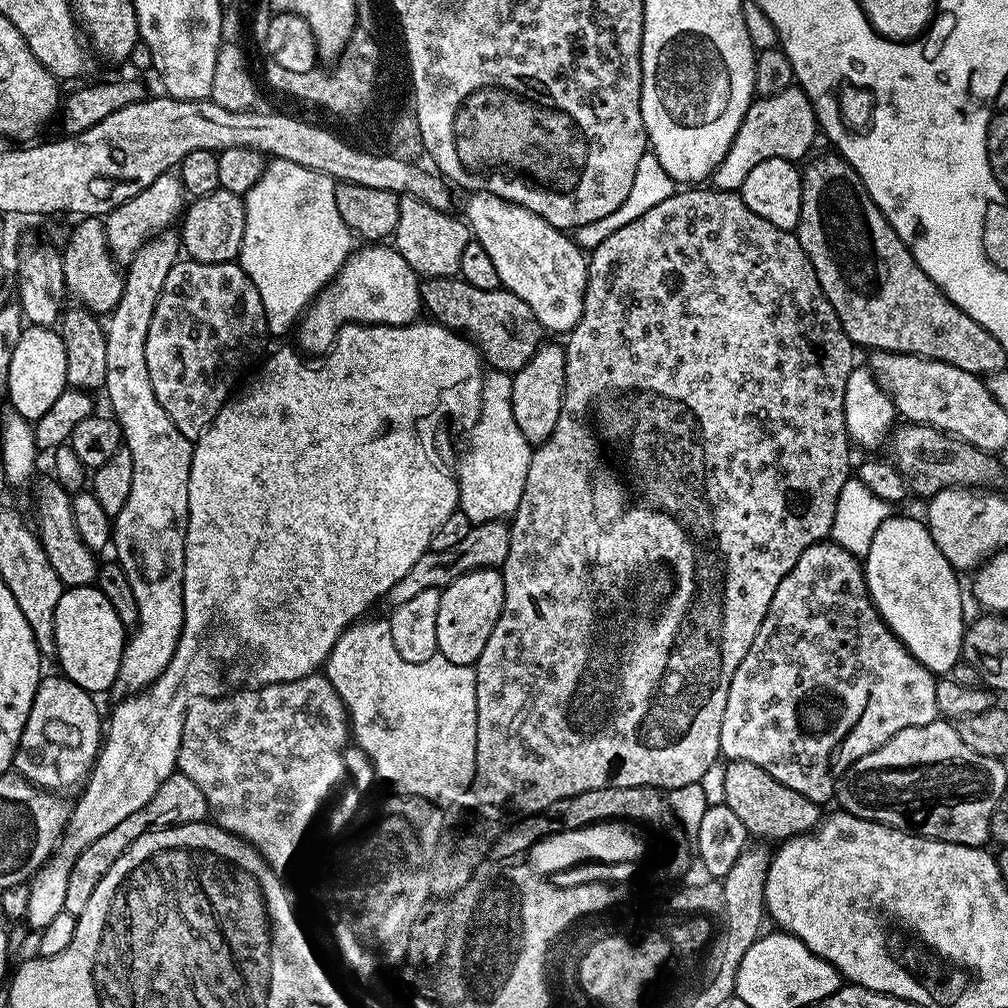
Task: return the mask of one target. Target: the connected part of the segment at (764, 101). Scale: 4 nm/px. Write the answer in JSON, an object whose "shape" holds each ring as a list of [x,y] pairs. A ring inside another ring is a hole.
{"shape":[[[793,86],[782,90],[782,94],[753,99],[746,118],[742,118],[738,134],[734,134],[730,150],[726,150],[726,158],[722,158],[722,162],[712,171],[711,187],[718,192],[736,192],[746,182],[746,174],[750,174],[758,162],[766,162],[766,158],[803,161],[809,155],[807,152],[811,150],[816,136],[818,140],[814,106],[800,87]]]}

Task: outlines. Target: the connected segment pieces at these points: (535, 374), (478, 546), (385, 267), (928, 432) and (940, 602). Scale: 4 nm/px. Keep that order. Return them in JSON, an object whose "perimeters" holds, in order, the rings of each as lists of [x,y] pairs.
{"perimeters":[[[[541,343],[536,355],[512,376],[514,420],[526,442],[532,446],[546,442],[546,438],[554,434],[564,401],[564,344],[548,343]]],[[[503,519],[494,521],[484,521],[475,525],[458,542],[458,546],[450,546],[450,550],[441,552],[427,551],[424,556],[418,558],[418,562],[413,566],[409,573],[403,576],[387,594],[386,600],[389,605],[395,606],[402,602],[410,602],[410,598],[415,598],[417,594],[422,594],[422,590],[443,589],[450,586],[462,574],[473,572],[479,568],[499,569],[504,563],[506,554],[510,554],[510,534],[511,527]]],[[[362,246],[299,317],[295,343],[308,354],[324,354],[344,324],[410,324],[421,315],[421,277],[392,246]]],[[[904,422],[891,433],[892,453],[890,459],[904,479],[907,480],[909,489],[923,498],[931,498],[944,488],[972,488],[973,486],[996,486],[996,483],[1004,476],[1004,468],[999,464],[995,455],[978,450],[970,446],[964,440],[958,440],[946,432],[939,432],[925,424],[913,424]]],[[[889,515],[870,550],[863,557],[864,581],[868,596],[884,625],[899,638],[926,670],[948,674],[962,660],[964,650],[964,596],[960,593],[957,569],[946,562],[923,519]]]]}

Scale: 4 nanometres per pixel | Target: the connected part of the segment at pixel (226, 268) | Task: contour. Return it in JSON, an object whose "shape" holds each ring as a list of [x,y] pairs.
{"shape":[[[184,258],[172,267],[170,274],[166,274],[166,286],[162,286],[158,306],[154,306],[154,318],[150,318],[150,334],[146,334],[146,370],[150,370],[150,382],[154,382],[154,394],[162,406],[162,410],[166,410],[166,414],[170,414],[174,426],[178,426],[178,430],[182,430],[182,434],[195,438],[209,428],[220,407],[223,406],[225,400],[229,399],[231,392],[228,391],[231,390],[232,383],[239,378],[244,364],[250,363],[263,350],[264,339],[269,339],[269,336],[262,298],[258,298],[258,290],[254,290],[254,282],[250,282],[247,274],[240,269],[239,263],[203,264],[191,258]]]}

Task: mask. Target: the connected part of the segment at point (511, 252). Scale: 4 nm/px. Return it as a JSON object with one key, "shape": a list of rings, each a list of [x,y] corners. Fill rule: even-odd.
{"shape":[[[474,192],[467,198],[469,200],[465,202],[464,212],[462,211],[463,219],[474,239],[485,248],[486,254],[490,254],[502,287],[507,292],[518,294],[518,298],[522,298],[522,302],[526,302],[526,306],[534,310],[534,318],[538,318],[541,328],[549,333],[571,332],[578,318],[582,318],[582,302],[588,281],[588,256],[585,249],[567,231],[555,228],[553,224],[546,222],[546,218],[522,206],[506,202],[489,192]]]}

